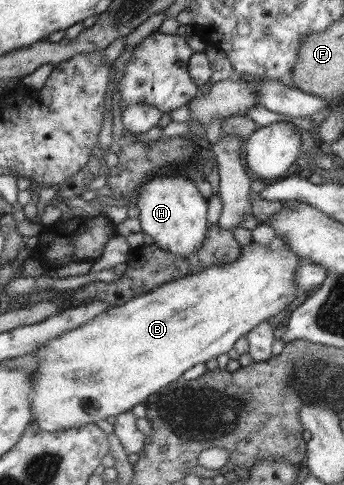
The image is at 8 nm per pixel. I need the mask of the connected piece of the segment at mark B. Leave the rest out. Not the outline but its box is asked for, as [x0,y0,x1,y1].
[28,241,302,432]

